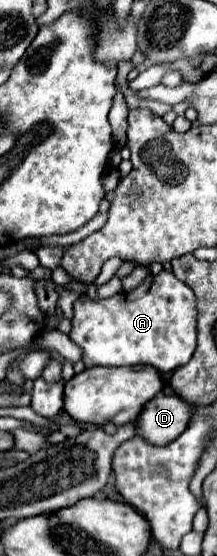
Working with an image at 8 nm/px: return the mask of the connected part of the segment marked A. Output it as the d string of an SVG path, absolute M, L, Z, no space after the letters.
M160 271L158 275L148 275L136 289L132 291L122 291L114 297L108 297L108 299L100 299L100 301L92 301L88 299L86 295L80 297L76 303L74 303L74 317L72 317L72 331L70 331L70 339L82 349L82 361L86 365L86 369L90 367L96 367L96 365L104 365L104 367L124 367L124 365L152 365L156 369L160 369L162 373L170 373L182 365L186 365L190 359L192 359L192 353L196 349L196 317L198 317L198 309L196 309L196 297L194 297L194 291L184 285L182 281L178 281L174 277L172 271Z

